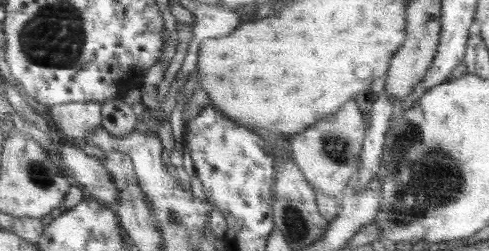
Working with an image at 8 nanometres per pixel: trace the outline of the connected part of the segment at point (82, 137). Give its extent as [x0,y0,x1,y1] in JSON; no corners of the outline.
[50,102,104,142]

